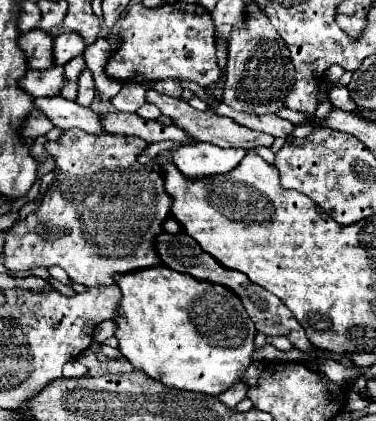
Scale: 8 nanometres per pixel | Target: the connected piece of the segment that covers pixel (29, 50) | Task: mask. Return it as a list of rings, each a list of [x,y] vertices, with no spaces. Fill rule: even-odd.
[[[31,30],[19,36],[19,46],[27,54],[27,64],[33,70],[47,70],[55,66],[53,36],[45,30]]]

